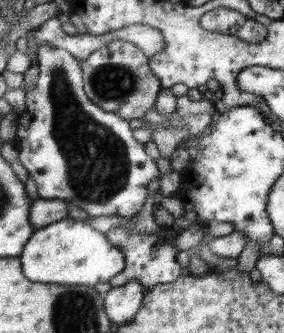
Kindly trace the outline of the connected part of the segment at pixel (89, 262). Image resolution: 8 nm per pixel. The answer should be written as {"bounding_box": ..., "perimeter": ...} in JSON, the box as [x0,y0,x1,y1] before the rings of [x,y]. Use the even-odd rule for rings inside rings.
{"bounding_box":[19,217,126,287],"perimeter":[[[70,217],[52,222],[35,230],[19,257],[26,276],[34,282],[54,282],[61,285],[94,287],[98,282],[109,282],[122,273],[126,264],[124,254],[109,239],[91,226]]]}

